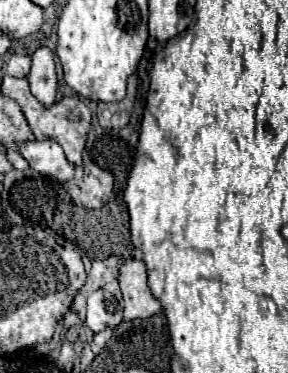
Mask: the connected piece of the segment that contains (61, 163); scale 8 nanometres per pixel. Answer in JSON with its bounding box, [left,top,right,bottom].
[20,140,74,182]

